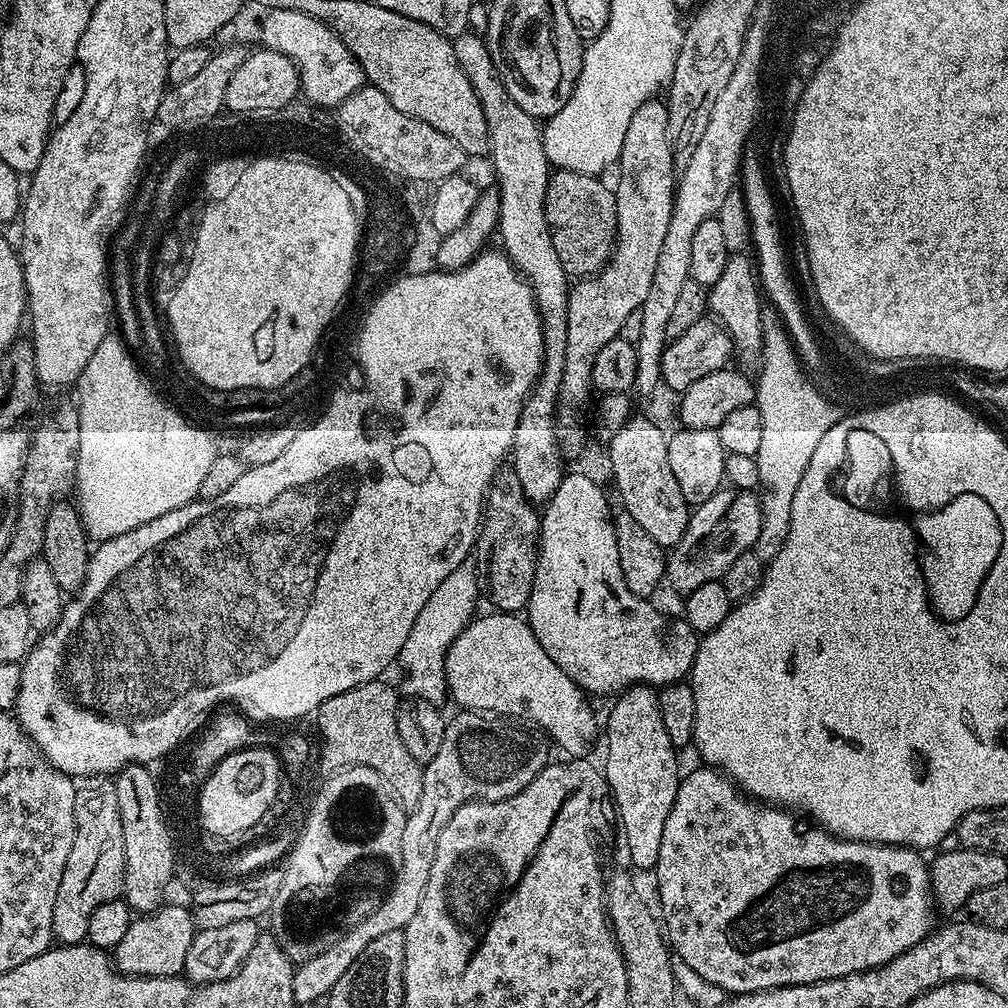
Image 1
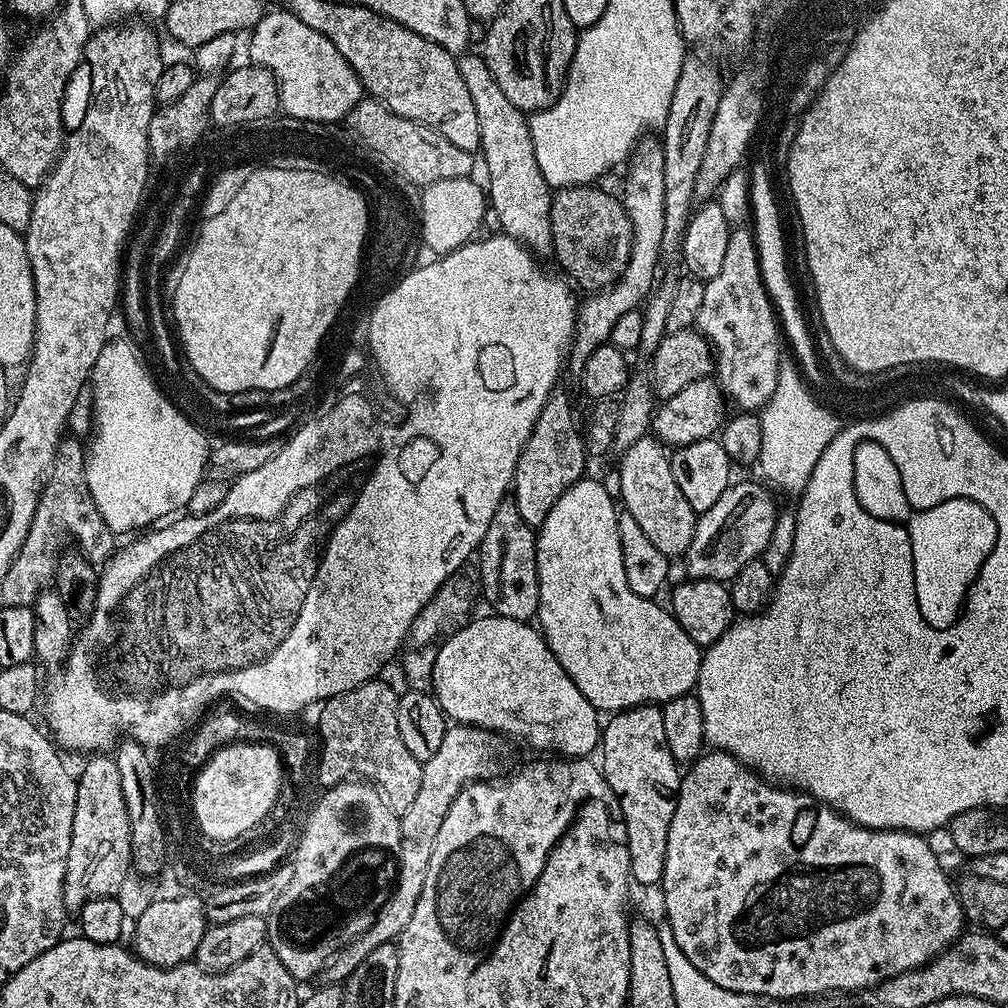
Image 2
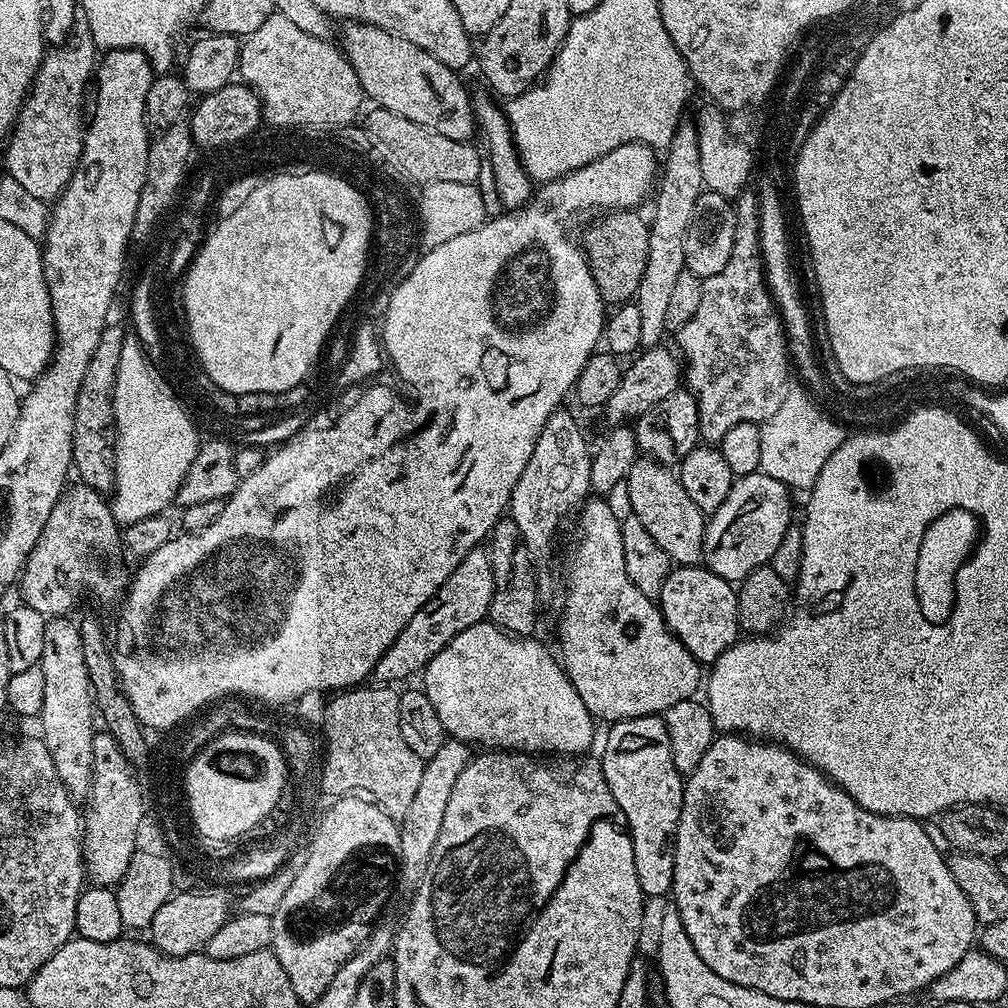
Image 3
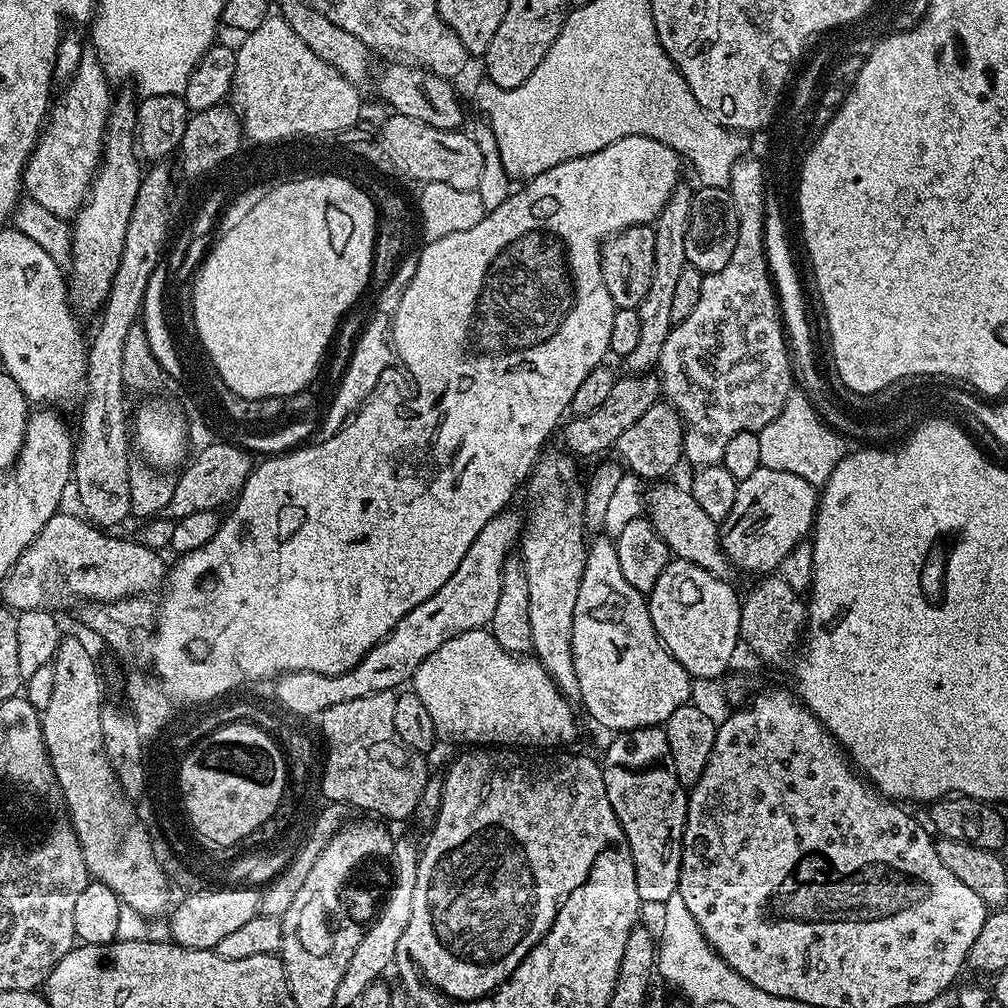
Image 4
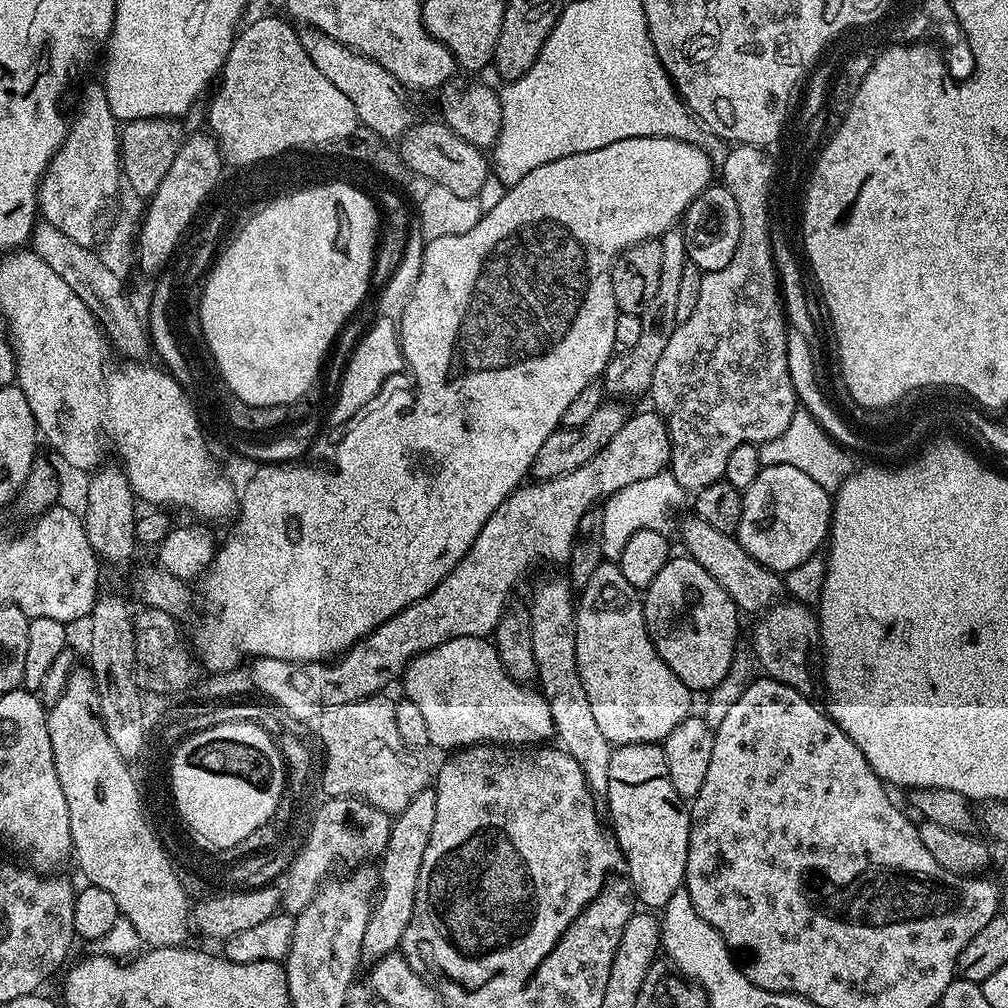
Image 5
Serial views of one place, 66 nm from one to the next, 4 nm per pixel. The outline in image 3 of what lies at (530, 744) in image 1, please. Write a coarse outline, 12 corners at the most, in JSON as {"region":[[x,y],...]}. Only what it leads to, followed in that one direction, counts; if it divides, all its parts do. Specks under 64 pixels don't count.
{"region":[[448,738],[424,765],[398,822],[398,872],[426,874],[446,802],[469,759]]}

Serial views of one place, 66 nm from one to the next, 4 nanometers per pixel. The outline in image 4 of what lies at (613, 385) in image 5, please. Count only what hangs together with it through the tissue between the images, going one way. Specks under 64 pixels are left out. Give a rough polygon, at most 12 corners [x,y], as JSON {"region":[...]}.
{"region":[[681,182],[654,221],[654,268],[627,371],[653,369],[674,321],[693,189]]}

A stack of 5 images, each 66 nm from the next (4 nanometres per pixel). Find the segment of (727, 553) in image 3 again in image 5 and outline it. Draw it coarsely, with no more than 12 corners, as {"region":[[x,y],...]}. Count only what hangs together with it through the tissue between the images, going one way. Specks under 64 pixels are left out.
{"region":[[763,465],[737,540],[772,572],[827,541],[831,493],[797,467]]}

